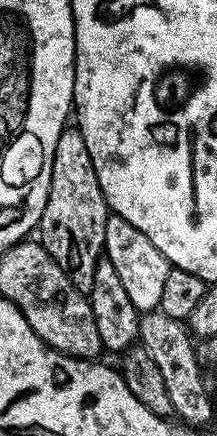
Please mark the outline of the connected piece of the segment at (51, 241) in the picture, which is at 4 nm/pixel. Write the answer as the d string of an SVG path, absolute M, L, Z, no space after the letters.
M65 126L58 145L54 145L50 193L38 224L38 242L58 261L74 289L84 295L90 293L90 285L94 285L94 265L98 265L104 255L109 214L110 208L98 185L98 173L94 173L94 161L90 161L90 149L86 149L86 137L82 137L79 126Z

